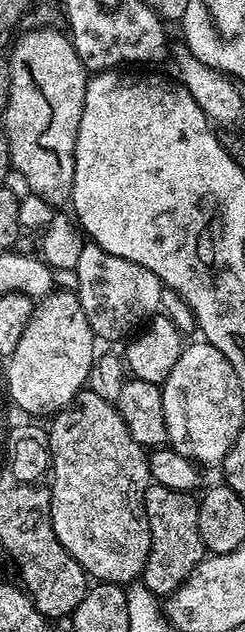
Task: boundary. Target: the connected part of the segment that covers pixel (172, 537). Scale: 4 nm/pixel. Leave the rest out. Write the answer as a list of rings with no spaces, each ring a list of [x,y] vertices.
[[[152,483],[147,487],[143,506],[149,519],[151,546],[141,574],[141,584],[156,597],[167,599],[187,582],[205,556],[201,531],[197,527],[199,502],[192,494]]]

